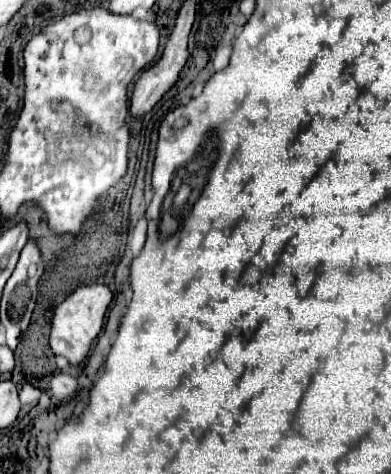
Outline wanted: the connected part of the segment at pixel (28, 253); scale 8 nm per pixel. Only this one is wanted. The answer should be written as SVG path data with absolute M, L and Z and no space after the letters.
M29 239L29 243L21 251L21 257L19 257L19 263L17 263L13 275L9 277L9 281L3 289L3 299L1 299L1 325L5 327L7 345L11 349L17 347L17 343L21 339L21 333L29 327L29 319L31 319L33 307L37 303L37 283L43 275L43 269L45 269L45 263L43 263L41 249L35 243L35 239Z

